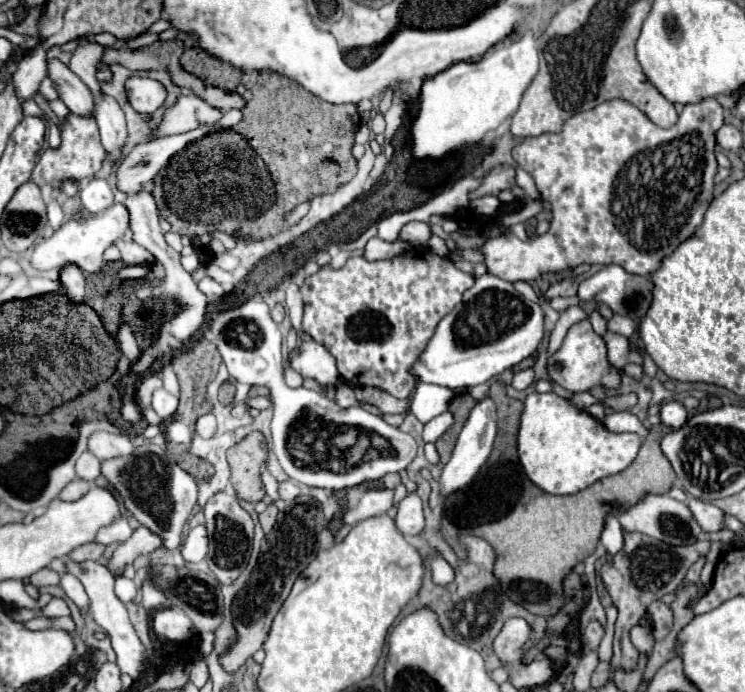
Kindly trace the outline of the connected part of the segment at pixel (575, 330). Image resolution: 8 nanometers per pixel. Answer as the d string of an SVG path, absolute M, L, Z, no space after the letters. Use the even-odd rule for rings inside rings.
M583 319L583 321L575 323L567 331L559 351L555 351L547 359L547 373L557 385L561 385L561 387L565 387L567 391L573 391L573 393L589 391L593 385L619 387L619 381L621 381L619 379L619 371L609 365L609 361L607 361L607 347L605 347L603 339L591 329L589 319Z

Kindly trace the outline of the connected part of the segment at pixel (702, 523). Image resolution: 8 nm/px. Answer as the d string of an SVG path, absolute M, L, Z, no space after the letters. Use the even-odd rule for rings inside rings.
M689 499L687 505L689 505L695 521L699 523L699 527L705 533L713 533L713 531L723 529L723 515L725 513L719 507L715 507L713 503L701 501L701 499Z

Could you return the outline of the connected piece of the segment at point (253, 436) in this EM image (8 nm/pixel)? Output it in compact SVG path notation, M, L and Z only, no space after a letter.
M249 433L243 441L227 451L227 461L231 467L231 483L237 495L245 501L257 503L265 497L265 487L261 481L261 467L267 459L267 443L261 433Z

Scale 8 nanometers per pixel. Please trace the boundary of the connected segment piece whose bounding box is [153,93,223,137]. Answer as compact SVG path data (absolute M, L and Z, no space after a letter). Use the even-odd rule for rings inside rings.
M197 95L179 97L173 107L169 107L161 119L161 125L153 129L153 137L167 137L177 133L187 133L203 123L215 123L223 111L207 105Z

